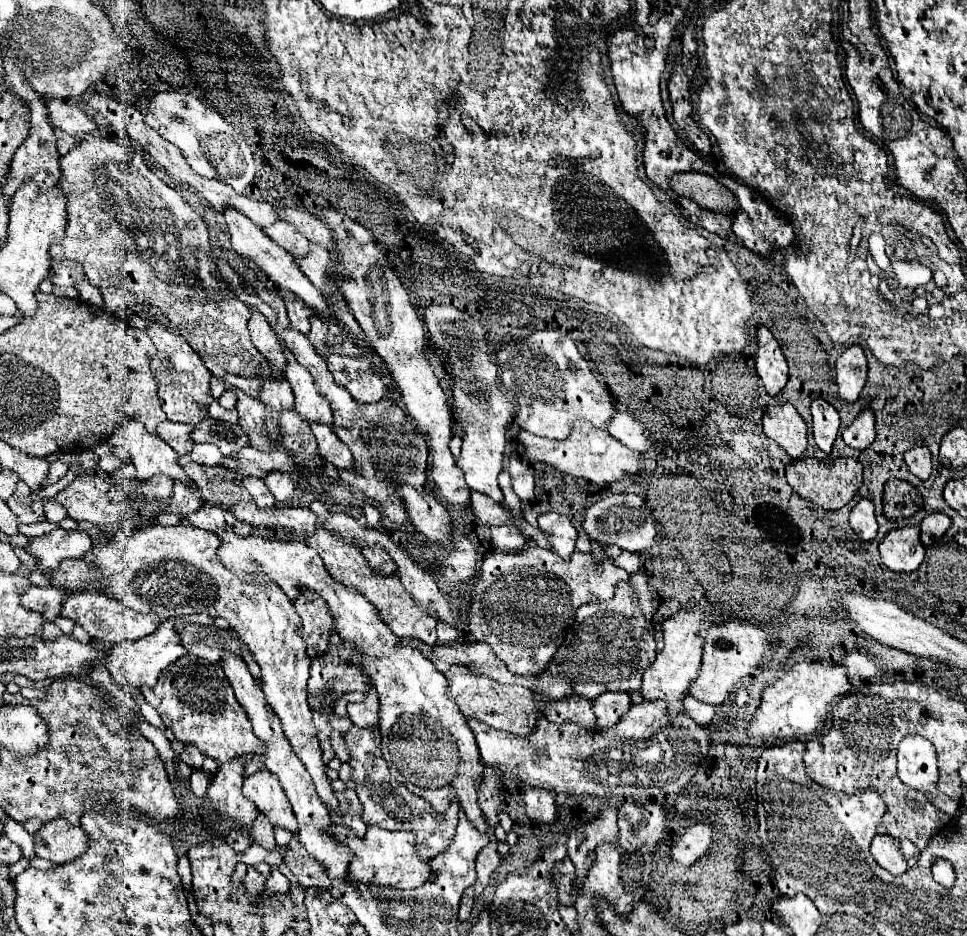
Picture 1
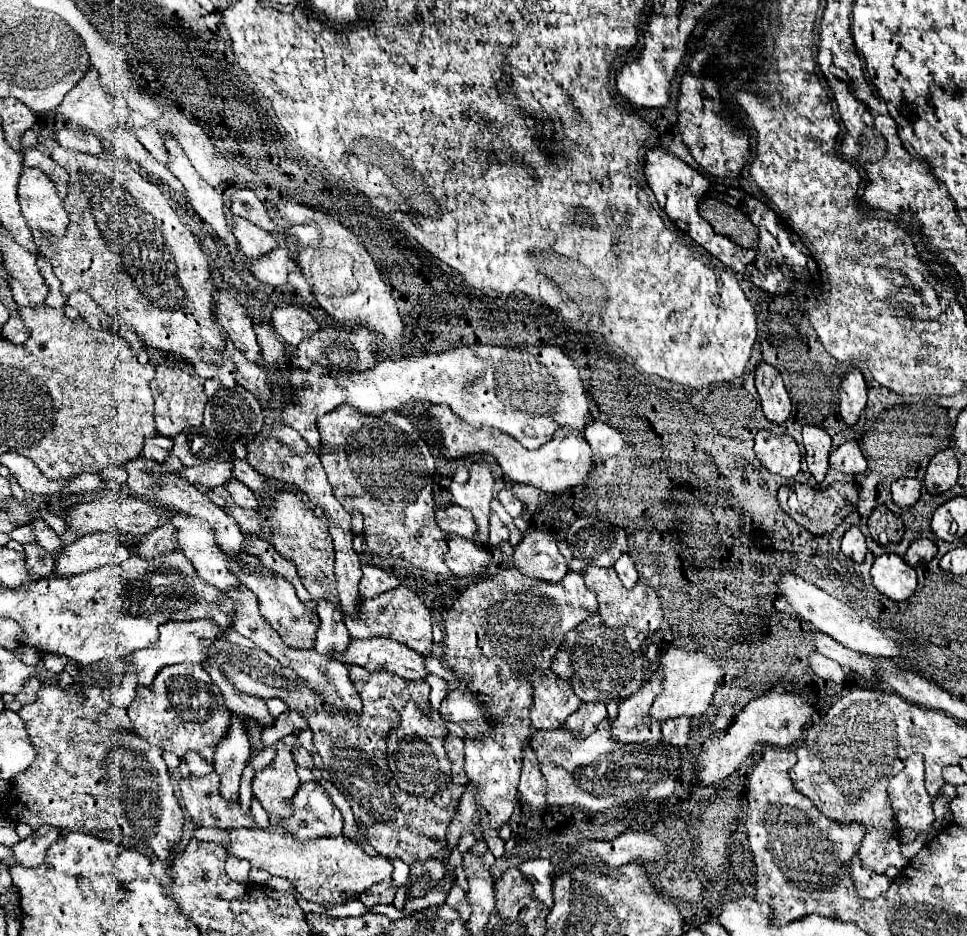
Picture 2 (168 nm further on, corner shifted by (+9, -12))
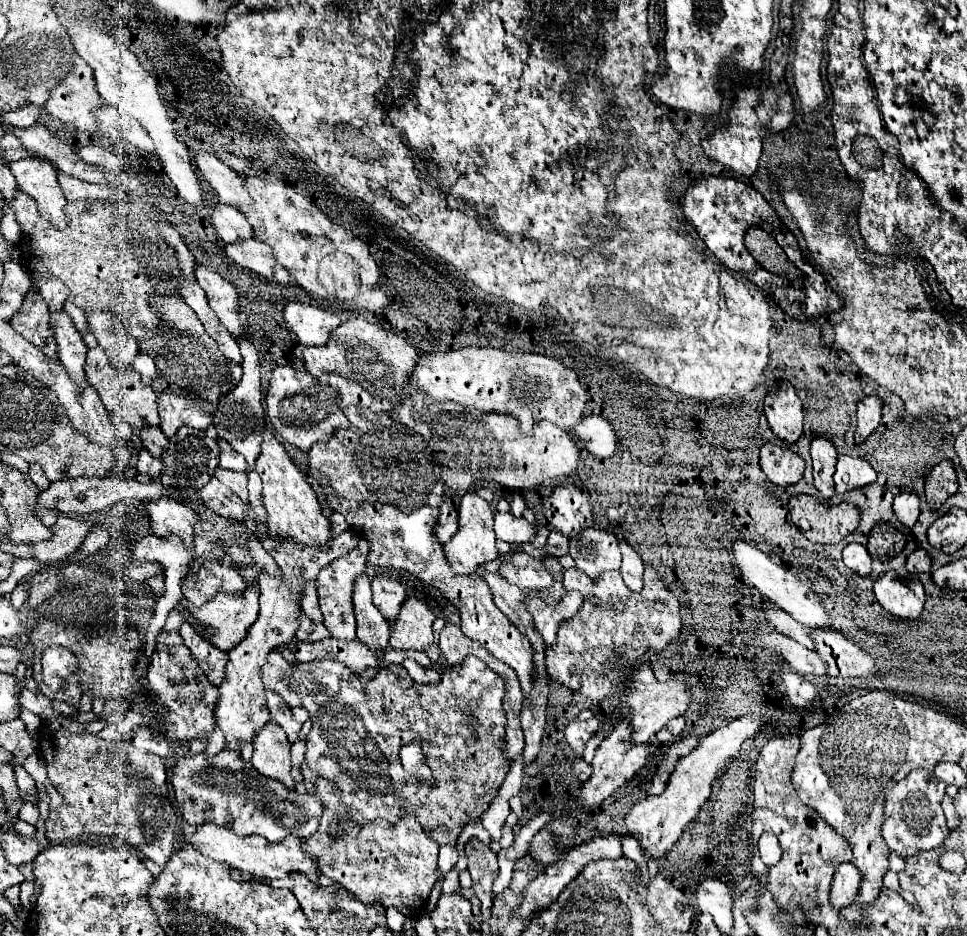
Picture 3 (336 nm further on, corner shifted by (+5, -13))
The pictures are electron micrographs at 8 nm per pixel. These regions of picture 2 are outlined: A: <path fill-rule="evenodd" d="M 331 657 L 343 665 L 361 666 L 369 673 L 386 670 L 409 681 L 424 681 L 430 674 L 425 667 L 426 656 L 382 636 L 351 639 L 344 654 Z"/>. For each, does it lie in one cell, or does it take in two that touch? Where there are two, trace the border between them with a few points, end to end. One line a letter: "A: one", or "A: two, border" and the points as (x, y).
A: one

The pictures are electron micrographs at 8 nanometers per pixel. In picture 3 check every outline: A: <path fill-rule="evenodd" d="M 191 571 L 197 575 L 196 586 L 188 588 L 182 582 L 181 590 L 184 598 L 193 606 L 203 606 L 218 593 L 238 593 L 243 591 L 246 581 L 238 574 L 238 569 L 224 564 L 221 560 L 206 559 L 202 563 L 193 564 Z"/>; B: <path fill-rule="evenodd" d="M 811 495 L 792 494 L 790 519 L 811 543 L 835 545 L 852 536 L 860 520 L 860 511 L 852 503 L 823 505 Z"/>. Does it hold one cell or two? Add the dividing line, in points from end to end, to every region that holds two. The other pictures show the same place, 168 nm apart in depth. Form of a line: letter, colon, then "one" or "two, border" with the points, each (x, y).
A: one
B: one

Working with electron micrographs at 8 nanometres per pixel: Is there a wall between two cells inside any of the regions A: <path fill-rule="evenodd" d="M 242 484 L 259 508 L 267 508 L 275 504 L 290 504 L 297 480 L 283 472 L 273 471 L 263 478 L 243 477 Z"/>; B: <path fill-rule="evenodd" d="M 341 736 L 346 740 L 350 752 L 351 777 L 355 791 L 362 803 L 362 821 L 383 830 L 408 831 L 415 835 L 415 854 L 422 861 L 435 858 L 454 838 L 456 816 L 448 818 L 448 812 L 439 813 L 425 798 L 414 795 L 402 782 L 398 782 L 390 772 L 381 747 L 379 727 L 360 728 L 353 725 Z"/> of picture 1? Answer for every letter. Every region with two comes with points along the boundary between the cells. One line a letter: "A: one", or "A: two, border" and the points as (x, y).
A: two, border (262, 478), (261, 480), (273, 495), (276, 503)
B: one

